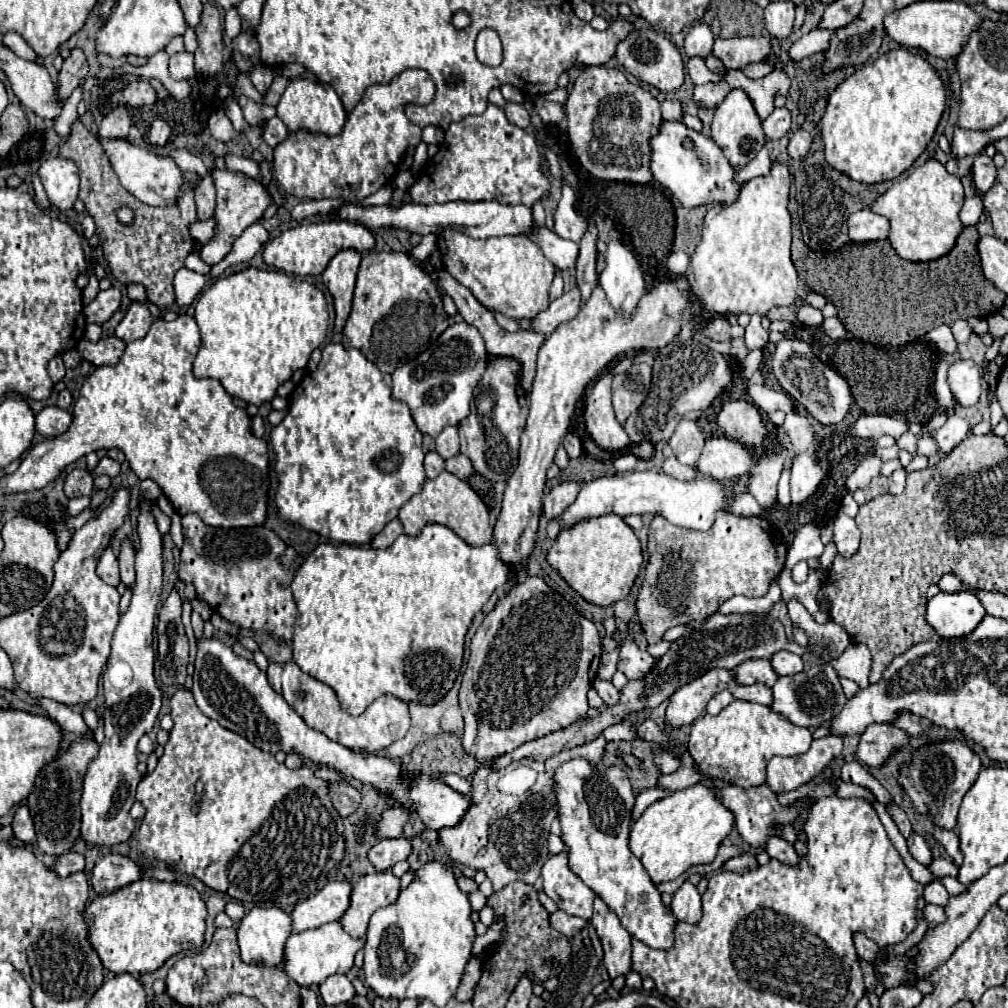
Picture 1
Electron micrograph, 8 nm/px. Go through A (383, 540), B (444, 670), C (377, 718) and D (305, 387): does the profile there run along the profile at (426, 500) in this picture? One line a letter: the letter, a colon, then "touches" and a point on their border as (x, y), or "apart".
A: touches (401, 524)
B: touches (452, 530)
C: apart
D: touches (410, 498)

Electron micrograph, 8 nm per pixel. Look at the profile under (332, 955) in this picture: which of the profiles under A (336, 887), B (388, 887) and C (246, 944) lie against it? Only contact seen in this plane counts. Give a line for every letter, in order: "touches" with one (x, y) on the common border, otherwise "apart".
A: touches (316, 927)
B: touches (347, 932)
C: touches (283, 950)

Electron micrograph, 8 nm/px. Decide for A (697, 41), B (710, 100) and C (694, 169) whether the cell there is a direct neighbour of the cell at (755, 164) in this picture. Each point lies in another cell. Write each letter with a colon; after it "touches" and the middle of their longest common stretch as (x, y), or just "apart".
A: apart
B: apart
C: touches (736, 179)

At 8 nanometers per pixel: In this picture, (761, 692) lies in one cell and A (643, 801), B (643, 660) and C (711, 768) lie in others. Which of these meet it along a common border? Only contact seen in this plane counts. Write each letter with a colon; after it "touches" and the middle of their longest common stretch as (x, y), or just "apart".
A: apart
B: apart
C: touches (752, 701)

